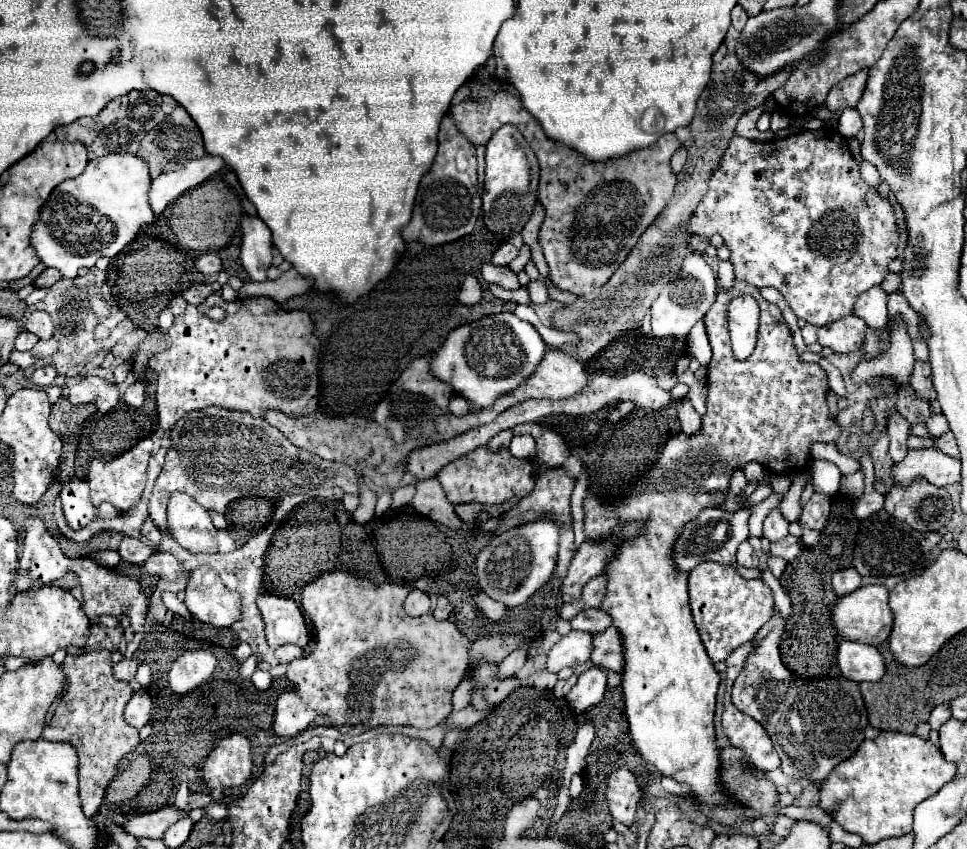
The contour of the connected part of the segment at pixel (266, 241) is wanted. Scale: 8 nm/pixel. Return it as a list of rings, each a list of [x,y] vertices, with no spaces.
[[[246,216],[242,220],[240,260],[252,280],[256,282],[266,280],[266,272],[274,260],[274,244],[272,244],[272,232],[258,216]]]

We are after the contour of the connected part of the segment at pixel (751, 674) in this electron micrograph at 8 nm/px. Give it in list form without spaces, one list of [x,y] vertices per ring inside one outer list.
[[[774,612],[772,618],[754,636],[754,650],[732,688],[734,706],[758,720],[778,752],[782,772],[792,778],[826,780],[828,774],[850,758],[864,742],[868,714],[860,686],[848,678],[804,680],[792,674],[780,660],[780,636],[784,620]]]

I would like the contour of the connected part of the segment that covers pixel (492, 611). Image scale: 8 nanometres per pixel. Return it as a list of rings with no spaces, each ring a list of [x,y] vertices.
[[[474,588],[476,590],[476,606],[482,610],[482,614],[486,614],[486,618],[488,620],[492,620],[492,622],[498,622],[498,620],[502,620],[504,616],[506,616],[506,606],[502,604],[502,602],[496,602],[496,600],[492,600],[490,596],[486,596],[480,588]]]

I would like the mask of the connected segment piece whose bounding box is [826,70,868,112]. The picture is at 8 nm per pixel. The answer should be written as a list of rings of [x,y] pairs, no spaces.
[[[860,70],[858,74],[854,76],[848,76],[844,78],[842,82],[838,82],[828,98],[826,98],[826,106],[832,110],[832,112],[842,112],[844,108],[848,106],[856,106],[862,92],[864,92],[864,84],[866,84],[866,74],[868,70]]]

